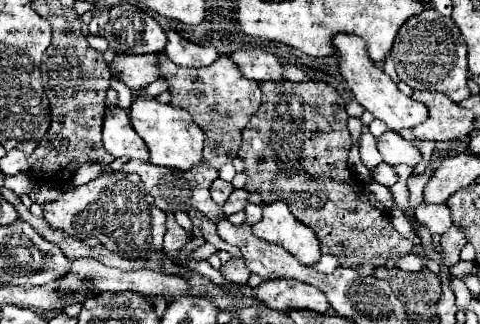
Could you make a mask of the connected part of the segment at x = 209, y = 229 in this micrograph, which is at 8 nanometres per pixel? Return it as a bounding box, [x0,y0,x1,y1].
[188,210,242,258]

